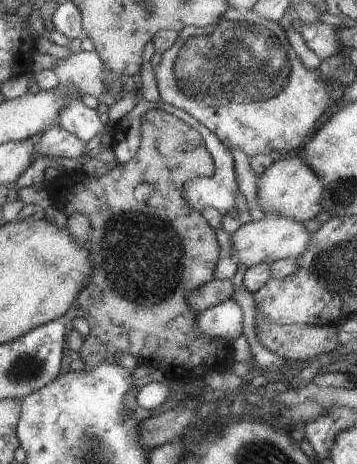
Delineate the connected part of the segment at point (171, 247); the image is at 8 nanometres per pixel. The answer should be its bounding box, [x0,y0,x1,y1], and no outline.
[62,109,232,374]

